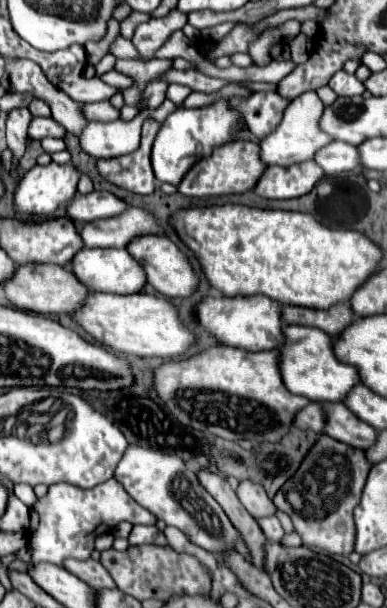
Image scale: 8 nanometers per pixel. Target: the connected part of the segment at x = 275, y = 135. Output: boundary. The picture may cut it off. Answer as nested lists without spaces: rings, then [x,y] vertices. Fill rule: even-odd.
[[[304,92],[302,96],[294,98],[292,104],[286,108],[280,126],[260,142],[262,160],[268,166],[272,166],[272,164],[292,166],[292,164],[298,164],[298,162],[314,160],[314,156],[316,156],[316,152],[320,148],[334,142],[330,136],[324,136],[324,132],[320,132],[320,116],[322,116],[322,112],[324,112],[324,104],[322,104],[322,100],[318,98],[316,92]]]

